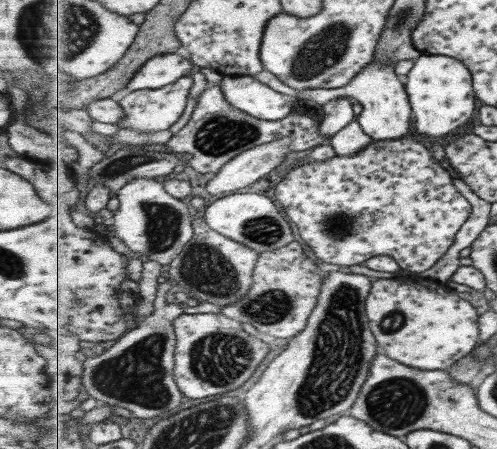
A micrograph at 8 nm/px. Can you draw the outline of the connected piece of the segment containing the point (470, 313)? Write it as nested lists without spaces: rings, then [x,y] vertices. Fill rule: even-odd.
[[[375,279],[367,298],[366,309],[370,327],[375,328],[375,338],[379,340],[379,350],[410,367],[423,370],[441,371],[465,358],[477,343],[480,343],[479,312],[469,302],[459,298],[444,282],[414,282],[411,280]]]

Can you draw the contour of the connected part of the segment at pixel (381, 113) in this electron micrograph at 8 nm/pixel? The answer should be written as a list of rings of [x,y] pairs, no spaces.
[[[369,63],[363,71],[359,73],[351,83],[341,88],[309,88],[309,90],[295,89],[295,96],[301,101],[315,101],[321,106],[325,106],[329,101],[348,97],[362,106],[362,111],[358,117],[360,126],[365,133],[369,134],[373,141],[399,140],[409,130],[411,130],[411,119],[413,119],[413,109],[410,101],[410,93],[407,92],[407,84],[399,80],[398,72],[395,71],[395,63]]]

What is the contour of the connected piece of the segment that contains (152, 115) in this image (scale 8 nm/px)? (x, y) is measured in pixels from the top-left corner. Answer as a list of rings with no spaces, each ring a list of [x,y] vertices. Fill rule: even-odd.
[[[192,75],[183,76],[177,83],[158,89],[145,89],[127,92],[120,100],[121,107],[126,111],[119,128],[123,130],[139,130],[140,132],[161,132],[171,128],[185,112],[191,89],[194,86]]]

